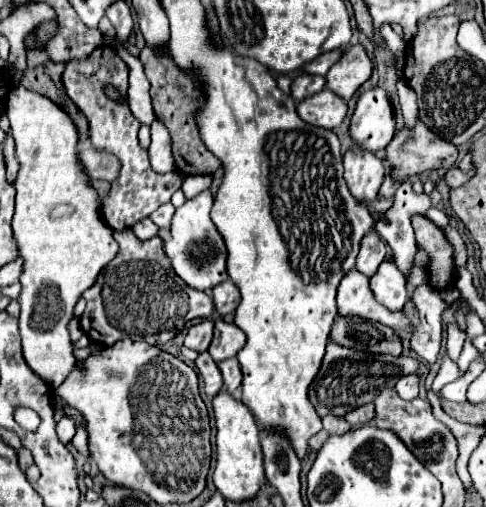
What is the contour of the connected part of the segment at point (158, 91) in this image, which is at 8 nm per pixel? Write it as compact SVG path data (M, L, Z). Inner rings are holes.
M144 47L140 53L140 59L144 63L144 73L148 75L148 81L150 81L154 113L156 113L158 121L166 125L166 129L170 131L170 137L172 137L172 153L174 153L176 169L182 173L190 173L190 175L200 175L200 173L210 175L216 169L220 169L220 161L202 145L196 123L194 123L194 111L196 111L196 107L202 105L202 93L198 89L198 83L190 75L184 75L176 67L176 63L168 55L168 51L158 53L158 51Z

